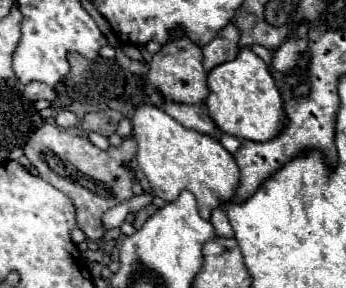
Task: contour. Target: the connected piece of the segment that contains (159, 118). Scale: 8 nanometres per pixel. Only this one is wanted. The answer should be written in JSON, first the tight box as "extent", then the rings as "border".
{"extent":[104,104,240,230],"border":[[[142,104],[134,112],[132,124],[134,124],[134,138],[138,142],[136,162],[138,162],[138,168],[148,178],[150,190],[144,192],[142,196],[136,196],[132,202],[124,202],[124,204],[118,204],[116,208],[110,208],[104,214],[106,230],[120,226],[130,212],[138,212],[140,208],[148,206],[154,196],[166,202],[172,202],[176,200],[176,196],[180,196],[182,190],[190,190],[198,200],[198,210],[200,210],[200,216],[204,216],[204,220],[210,220],[212,210],[220,208],[224,202],[230,202],[234,198],[234,192],[240,182],[240,170],[234,156],[220,142],[196,130],[184,128],[172,116],[168,116],[162,108],[156,108],[156,106]]]}

